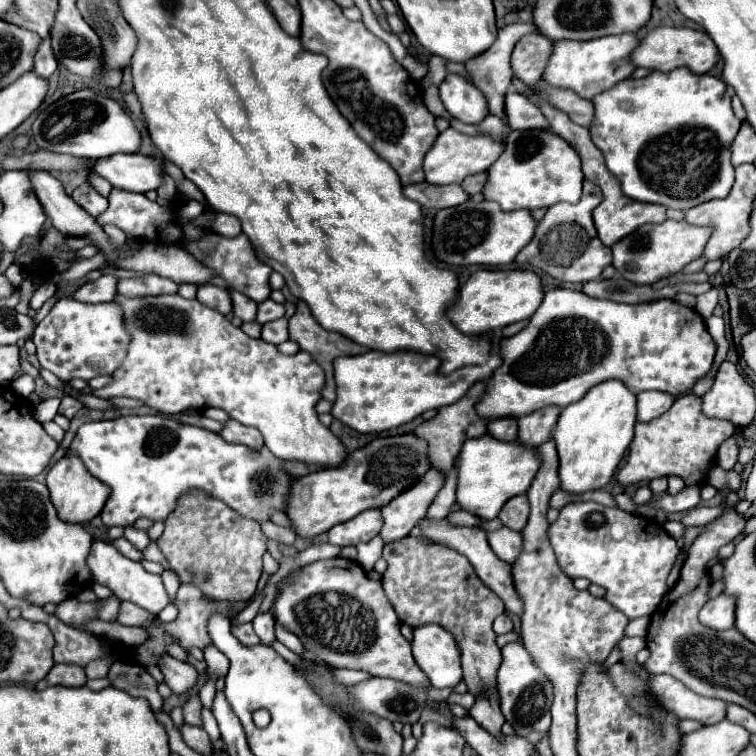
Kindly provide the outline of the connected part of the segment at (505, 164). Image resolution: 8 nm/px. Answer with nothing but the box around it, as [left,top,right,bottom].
[483,129,583,211]

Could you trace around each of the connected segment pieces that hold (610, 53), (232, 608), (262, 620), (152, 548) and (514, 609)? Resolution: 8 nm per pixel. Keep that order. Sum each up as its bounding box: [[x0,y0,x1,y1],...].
[[543,33,639,99],[161,585,251,651],[253,613,275,645],[143,541,169,569],[421,519,523,617]]

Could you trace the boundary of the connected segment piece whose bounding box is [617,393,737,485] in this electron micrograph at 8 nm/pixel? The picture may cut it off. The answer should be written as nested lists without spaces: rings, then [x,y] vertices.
[[[687,393],[683,397],[677,397],[673,407],[659,419],[635,425],[635,439],[629,447],[629,459],[617,471],[617,481],[621,485],[631,485],[643,479],[651,481],[655,477],[679,475],[685,479],[687,485],[705,483],[707,471],[715,463],[715,453],[719,445],[735,433],[737,429],[729,421],[705,417],[701,413],[701,399],[697,395]]]

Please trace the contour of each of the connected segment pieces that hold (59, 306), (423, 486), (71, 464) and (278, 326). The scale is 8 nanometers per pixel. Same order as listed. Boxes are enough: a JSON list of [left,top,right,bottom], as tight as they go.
[[33,297,129,381],[379,469,443,543],[47,455,109,523],[261,317,288,345]]

